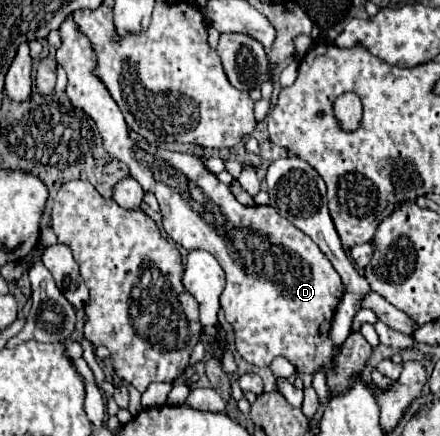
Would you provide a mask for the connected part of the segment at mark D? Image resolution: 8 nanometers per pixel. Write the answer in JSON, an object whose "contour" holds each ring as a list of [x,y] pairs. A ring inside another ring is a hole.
{"contour":[[[69,17],[61,29],[59,35],[63,39],[63,45],[57,49],[57,63],[67,71],[67,97],[75,107],[81,107],[95,123],[97,129],[103,137],[105,149],[119,161],[123,161],[129,167],[131,177],[143,187],[143,191],[151,191],[161,207],[161,217],[163,217],[163,229],[167,235],[179,243],[187,251],[203,249],[209,251],[223,267],[227,285],[221,293],[221,309],[225,313],[227,323],[233,325],[235,329],[235,347],[239,355],[257,365],[271,365],[271,361],[279,355],[287,357],[299,373],[315,373],[321,365],[329,365],[329,375],[327,375],[327,385],[335,393],[345,391],[353,383],[353,375],[359,373],[371,353],[371,345],[365,341],[361,333],[351,333],[341,347],[341,351],[335,355],[335,361],[331,363],[333,357],[333,345],[329,341],[329,329],[331,329],[331,319],[333,313],[341,301],[343,293],[343,283],[337,271],[333,269],[331,261],[321,253],[321,249],[295,225],[291,225],[285,217],[281,217],[273,207],[243,207],[231,189],[223,185],[215,173],[207,171],[203,157],[197,155],[187,155],[187,153],[171,153],[165,149],[155,149],[147,141],[133,141],[129,139],[129,127],[117,107],[117,103],[111,99],[109,91],[105,85],[91,73],[95,67],[95,53],[91,49],[91,43],[85,35],[77,31],[77,25]]]}

